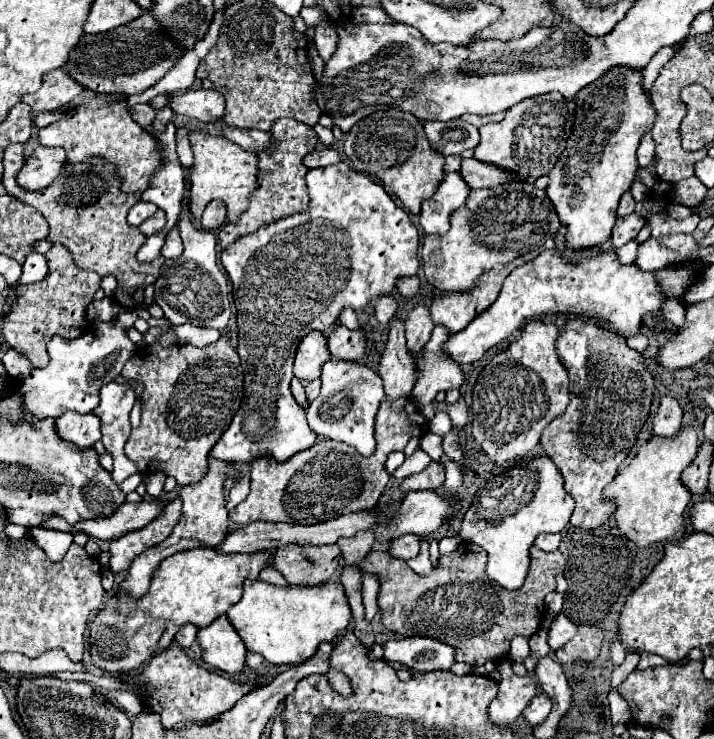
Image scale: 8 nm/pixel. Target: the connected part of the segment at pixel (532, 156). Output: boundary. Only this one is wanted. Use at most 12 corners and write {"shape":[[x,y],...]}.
{"shape":[[525,99],[479,129],[473,157],[521,181],[547,175],[575,101]]}

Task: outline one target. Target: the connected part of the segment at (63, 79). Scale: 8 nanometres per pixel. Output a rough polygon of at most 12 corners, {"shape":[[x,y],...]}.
{"shape":[[65,71],[43,75],[37,93],[23,95],[33,111],[57,111],[85,89]]}

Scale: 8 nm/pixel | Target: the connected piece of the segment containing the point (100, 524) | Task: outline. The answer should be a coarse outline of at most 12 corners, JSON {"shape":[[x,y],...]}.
{"shape":[[163,499],[123,503],[107,519],[69,525],[51,517],[43,527],[83,531],[111,541],[149,525],[163,511]]}

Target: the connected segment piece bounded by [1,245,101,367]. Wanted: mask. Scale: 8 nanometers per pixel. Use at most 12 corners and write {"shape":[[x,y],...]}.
{"shape":[[63,245],[47,277],[17,287],[3,341],[31,367],[49,363],[53,335],[91,329],[87,305],[101,283]]}

